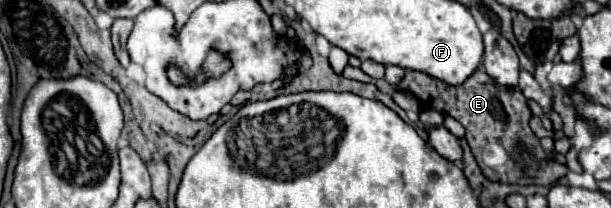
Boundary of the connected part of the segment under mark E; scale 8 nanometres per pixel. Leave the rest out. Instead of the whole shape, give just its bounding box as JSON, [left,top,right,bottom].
[398,69,568,185]

